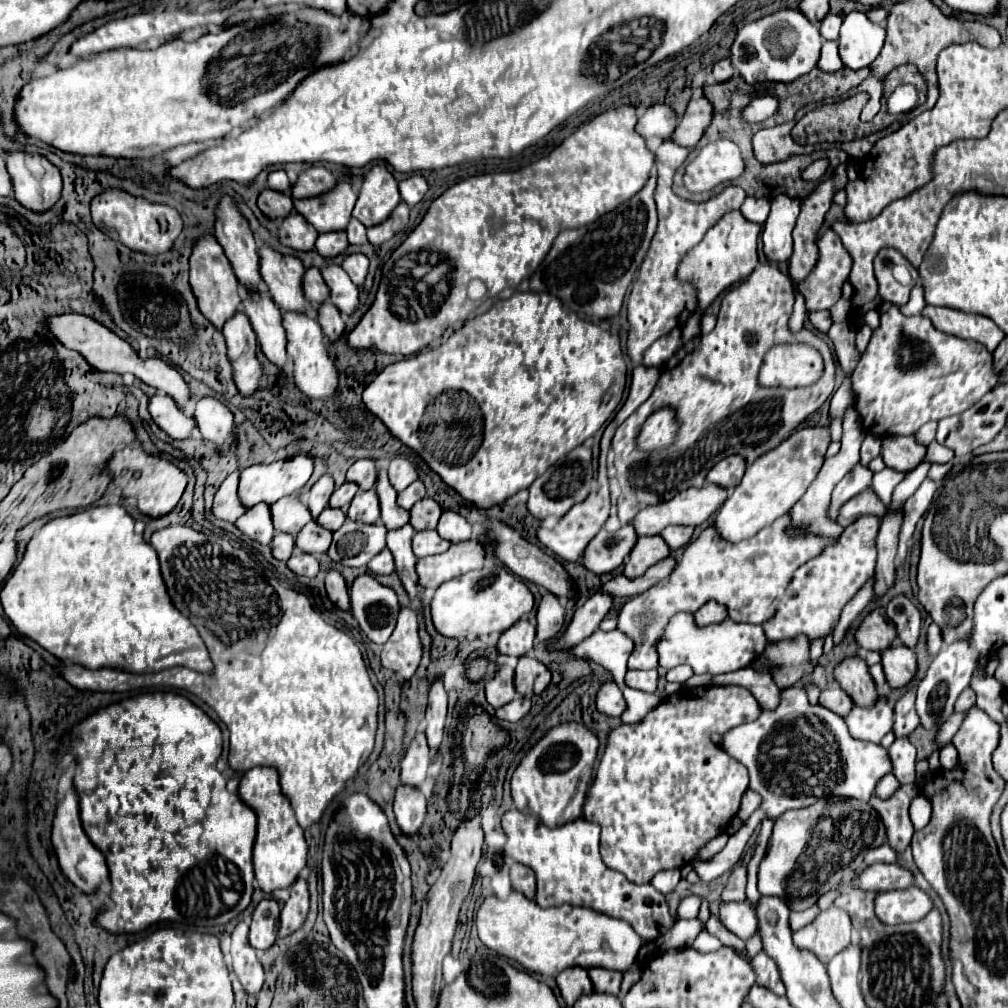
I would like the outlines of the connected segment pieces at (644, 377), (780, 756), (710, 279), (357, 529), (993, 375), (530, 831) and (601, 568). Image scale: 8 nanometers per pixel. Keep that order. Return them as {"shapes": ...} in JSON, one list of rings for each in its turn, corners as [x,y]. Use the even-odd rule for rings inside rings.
{"shapes":[[[[637,366],[633,370],[629,396],[627,396],[625,404],[621,406],[621,410],[617,412],[617,416],[611,420],[611,424],[603,432],[603,438],[601,438],[601,450],[603,452],[609,448],[611,438],[615,434],[615,430],[619,428],[619,424],[623,424],[623,420],[627,420],[627,416],[631,416],[637,410],[637,406],[641,406],[641,402],[645,402],[651,396],[655,382],[659,378],[659,372],[661,372],[659,368],[647,368],[647,366]]],[[[795,686],[781,690],[779,708],[761,710],[761,716],[757,720],[731,728],[727,734],[723,734],[723,738],[715,736],[715,742],[723,742],[727,754],[747,766],[749,788],[761,796],[761,806],[743,822],[743,826],[735,834],[729,836],[727,846],[711,862],[695,862],[695,872],[705,882],[717,880],[721,874],[729,872],[739,862],[747,840],[765,818],[777,820],[785,810],[805,808],[815,804],[817,800],[827,800],[831,796],[869,800],[877,780],[883,774],[891,772],[891,760],[883,746],[865,740],[855,740],[849,734],[843,716],[823,706],[811,706],[805,692]],[[799,718],[805,718],[805,722],[795,726],[795,722],[801,722]],[[785,724],[797,728],[793,738],[785,736]]],[[[739,210],[727,212],[699,242],[699,246],[691,248],[687,256],[683,256],[677,278],[683,282],[689,282],[697,290],[699,308],[705,310],[723,290],[733,286],[735,282],[745,280],[757,266],[757,238],[759,238],[761,226],[755,222],[749,222],[739,214]]],[[[347,520],[337,532],[333,532],[333,544],[327,556],[343,566],[361,568],[367,566],[385,546],[387,528],[377,524],[361,524]]],[[[891,306],[881,314],[881,326],[873,332],[851,380],[865,432],[883,438],[887,434],[909,436],[925,422],[969,410],[995,388],[999,374],[993,366],[993,354],[983,344],[947,336],[935,330],[927,318],[907,318],[897,306]]],[[[511,808],[503,816],[503,830],[507,834],[505,852],[509,852],[513,860],[533,868],[537,876],[535,902],[541,908],[565,902],[585,906],[611,918],[625,920],[643,942],[653,942],[673,928],[675,918],[669,914],[667,900],[659,890],[651,884],[629,882],[621,872],[603,864],[599,856],[599,826],[579,818],[577,822],[551,830],[535,818],[519,814],[519,810]]],[[[633,524],[623,526],[617,532],[601,530],[591,540],[591,546],[587,546],[587,554],[583,554],[581,564],[595,574],[611,572],[625,562],[635,544],[637,544],[637,532]]]]}

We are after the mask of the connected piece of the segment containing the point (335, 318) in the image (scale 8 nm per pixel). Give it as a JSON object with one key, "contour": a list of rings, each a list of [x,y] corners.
{"contour":[[[323,302],[317,308],[317,322],[321,324],[321,328],[329,340],[337,340],[345,330],[345,324],[339,316],[339,310],[331,302]]]}

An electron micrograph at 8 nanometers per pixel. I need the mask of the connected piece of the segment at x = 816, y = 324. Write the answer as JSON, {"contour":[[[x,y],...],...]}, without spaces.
{"contour":[[[823,310],[823,312],[811,312],[811,314],[809,314],[809,322],[811,322],[811,326],[813,326],[815,330],[819,330],[819,332],[827,332],[829,326],[833,324],[827,310]]]}

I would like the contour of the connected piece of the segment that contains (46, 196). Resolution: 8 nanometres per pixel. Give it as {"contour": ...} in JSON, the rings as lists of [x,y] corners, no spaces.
{"contour":[[[3,152],[7,172],[13,184],[13,196],[35,212],[49,210],[61,194],[59,170],[39,154]]]}

